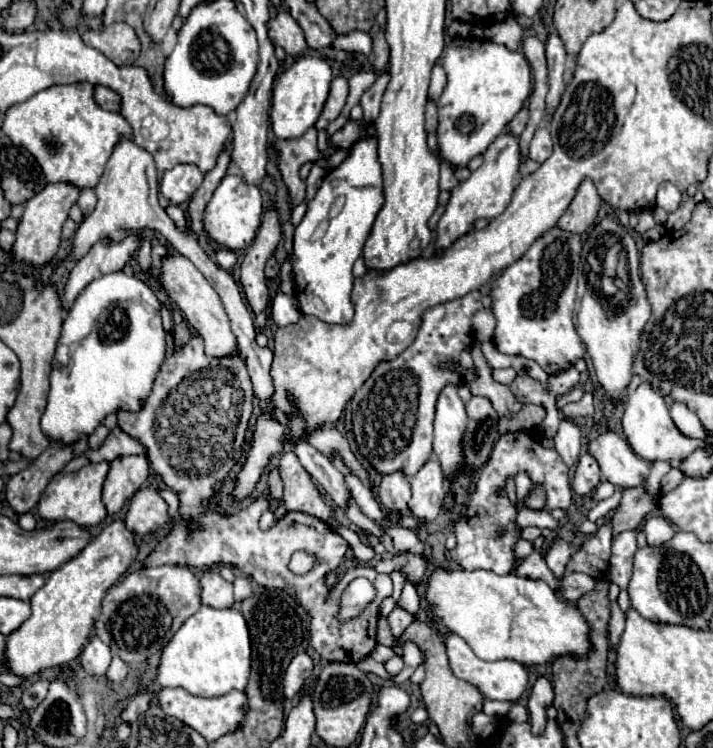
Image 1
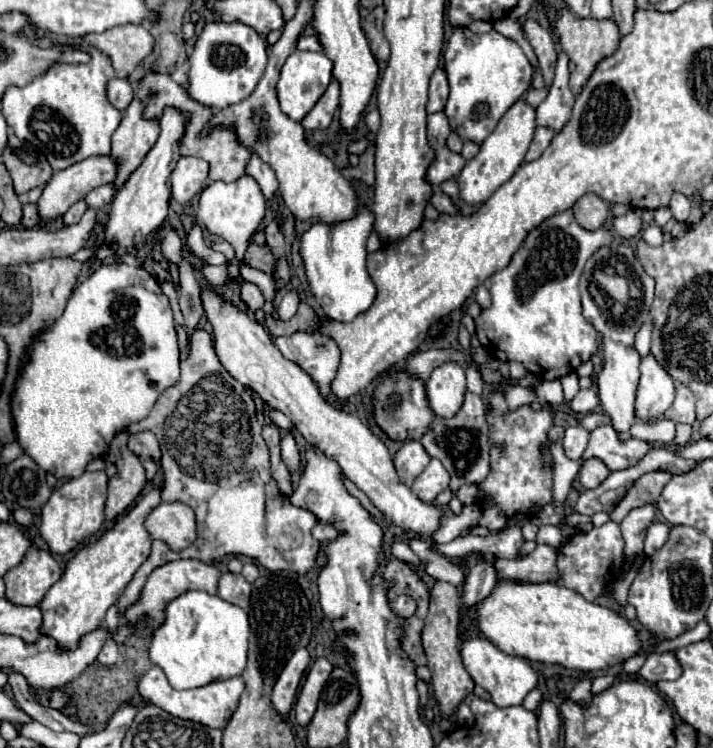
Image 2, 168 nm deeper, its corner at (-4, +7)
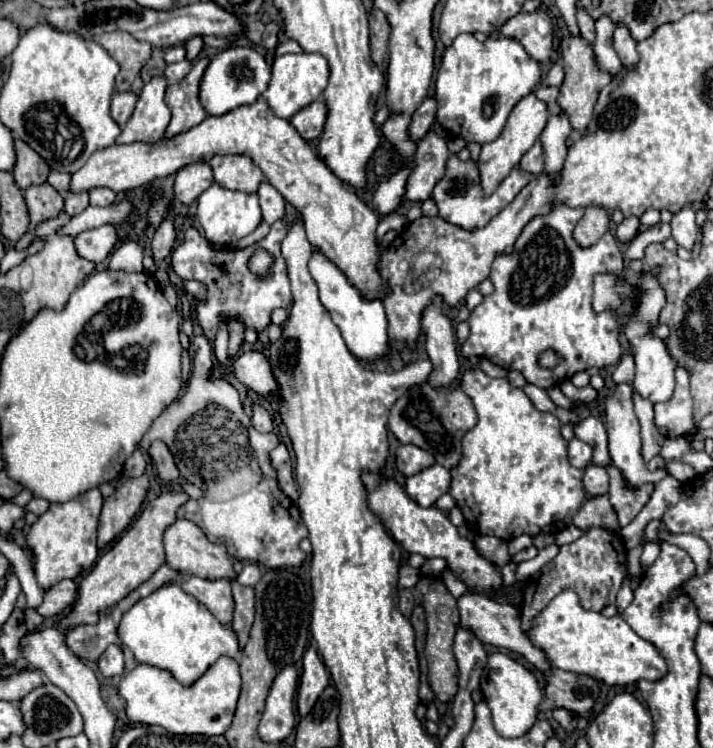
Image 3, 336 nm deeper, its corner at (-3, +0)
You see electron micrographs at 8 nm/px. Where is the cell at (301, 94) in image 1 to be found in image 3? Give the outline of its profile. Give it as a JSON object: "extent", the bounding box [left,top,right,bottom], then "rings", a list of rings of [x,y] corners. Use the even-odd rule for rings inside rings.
{"extent":[262,53,328,119],"rings":[[[298,53],[298,55],[282,55],[274,59],[272,65],[272,81],[268,89],[262,93],[270,109],[276,117],[290,119],[294,113],[320,99],[324,87],[328,83],[328,63],[318,53]]]}

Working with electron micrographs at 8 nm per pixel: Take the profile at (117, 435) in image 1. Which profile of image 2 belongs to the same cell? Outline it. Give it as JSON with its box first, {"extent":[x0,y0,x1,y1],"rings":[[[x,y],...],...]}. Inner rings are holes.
{"extent":[127,432,161,460],"rings":[[[151,432],[129,434],[129,442],[127,444],[129,444],[129,450],[133,450],[137,456],[149,456],[153,460],[159,460],[161,458],[159,440]]]}

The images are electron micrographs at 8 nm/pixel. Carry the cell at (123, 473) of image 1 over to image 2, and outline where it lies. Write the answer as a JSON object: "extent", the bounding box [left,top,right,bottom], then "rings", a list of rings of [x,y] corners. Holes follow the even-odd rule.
{"extent":[105,436,147,520],"rings":[[[125,436],[121,440],[115,440],[109,458],[117,464],[117,474],[109,478],[105,516],[107,520],[115,520],[121,512],[125,512],[135,502],[147,478],[139,456],[125,446]]]}

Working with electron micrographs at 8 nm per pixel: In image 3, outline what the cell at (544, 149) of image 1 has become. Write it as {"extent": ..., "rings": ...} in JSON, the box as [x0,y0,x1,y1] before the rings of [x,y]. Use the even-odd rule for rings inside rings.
{"extent":[520,141,544,175],"rings":[[[536,141],[532,145],[532,149],[528,153],[524,153],[524,157],[520,159],[520,167],[532,175],[538,175],[542,173],[544,169],[544,151],[542,151],[542,145],[540,141]]]}

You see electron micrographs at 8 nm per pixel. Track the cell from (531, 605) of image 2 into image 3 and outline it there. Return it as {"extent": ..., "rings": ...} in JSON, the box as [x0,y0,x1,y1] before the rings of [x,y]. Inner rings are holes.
{"extent":[528,591,668,685],"rings":[[[562,591],[554,597],[550,605],[534,619],[534,629],[530,629],[528,637],[546,653],[546,659],[554,667],[586,673],[606,685],[630,685],[642,679],[660,681],[668,673],[664,657],[650,641],[636,635],[620,615],[604,617],[582,609],[574,591]]]}

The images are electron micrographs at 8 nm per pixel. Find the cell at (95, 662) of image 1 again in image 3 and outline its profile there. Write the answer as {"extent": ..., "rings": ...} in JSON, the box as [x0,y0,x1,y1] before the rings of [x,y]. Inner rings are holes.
{"extent":[98,645,124,677],"rings":[[[110,645],[98,659],[98,667],[104,677],[114,677],[124,673],[124,653],[120,645]]]}

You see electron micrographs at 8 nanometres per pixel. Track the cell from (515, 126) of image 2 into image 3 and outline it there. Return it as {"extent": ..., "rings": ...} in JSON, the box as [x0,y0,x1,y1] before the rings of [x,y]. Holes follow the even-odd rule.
{"extent":[480,93,550,195],"rings":[[[536,93],[526,95],[522,101],[518,101],[518,105],[512,109],[504,131],[500,133],[500,137],[492,143],[482,145],[482,153],[480,153],[480,179],[482,179],[482,189],[484,195],[490,195],[496,191],[496,187],[508,177],[508,173],[512,171],[512,167],[520,161],[520,157],[536,143],[536,139],[540,137],[542,129],[546,127],[550,113],[548,113],[548,105],[544,101],[540,101],[536,97]]]}

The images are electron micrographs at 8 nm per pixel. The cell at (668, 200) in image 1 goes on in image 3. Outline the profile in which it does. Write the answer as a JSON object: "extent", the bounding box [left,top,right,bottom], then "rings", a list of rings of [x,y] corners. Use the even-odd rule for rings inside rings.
{"extent":[672,207,696,249],"rings":[[[690,207],[680,209],[672,217],[672,237],[684,249],[692,249],[696,243],[696,221],[694,219],[696,219],[696,213]]]}

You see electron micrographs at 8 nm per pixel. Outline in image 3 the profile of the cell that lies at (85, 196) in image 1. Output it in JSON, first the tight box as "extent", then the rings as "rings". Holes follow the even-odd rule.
{"extent":[90,187,116,207],"rings":[[[96,187],[90,191],[90,205],[106,207],[106,205],[112,205],[114,201],[116,201],[116,193],[108,187]]]}

